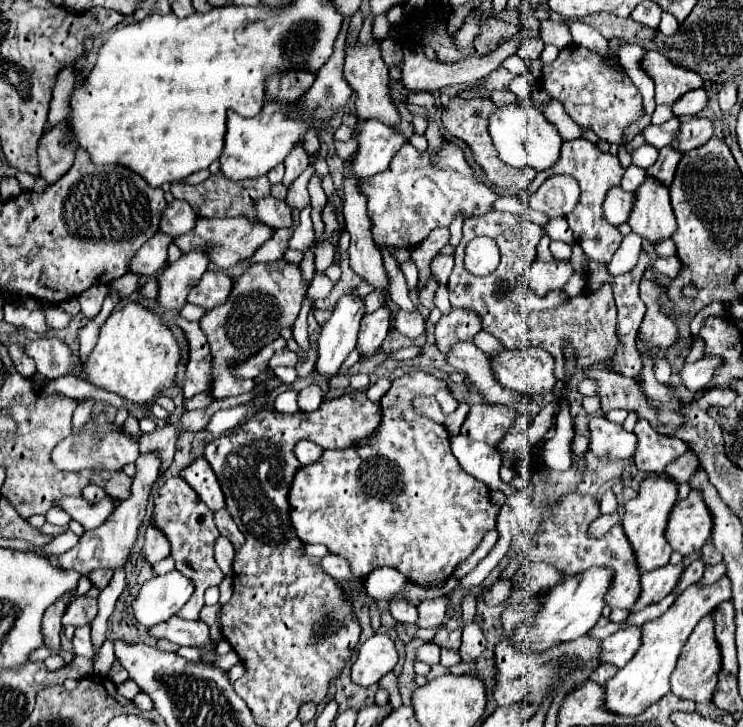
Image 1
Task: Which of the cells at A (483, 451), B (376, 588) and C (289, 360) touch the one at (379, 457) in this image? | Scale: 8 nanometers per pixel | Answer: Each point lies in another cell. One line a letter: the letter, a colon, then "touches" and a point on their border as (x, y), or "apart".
A: touches (464, 469)
B: touches (386, 566)
C: apart

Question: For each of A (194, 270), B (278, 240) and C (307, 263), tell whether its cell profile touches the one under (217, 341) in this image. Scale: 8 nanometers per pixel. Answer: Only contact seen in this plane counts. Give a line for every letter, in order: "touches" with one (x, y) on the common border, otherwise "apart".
A: apart
B: touches (264, 263)
C: touches (302, 277)

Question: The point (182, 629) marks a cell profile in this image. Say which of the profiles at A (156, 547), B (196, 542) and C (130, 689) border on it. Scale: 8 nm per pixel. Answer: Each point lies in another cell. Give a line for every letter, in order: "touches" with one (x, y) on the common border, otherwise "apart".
A: apart
B: touches (186, 619)
C: apart

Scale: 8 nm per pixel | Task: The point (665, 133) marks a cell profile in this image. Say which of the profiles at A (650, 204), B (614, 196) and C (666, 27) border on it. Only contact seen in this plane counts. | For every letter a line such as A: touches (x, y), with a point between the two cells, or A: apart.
A: apart
B: apart
C: apart

